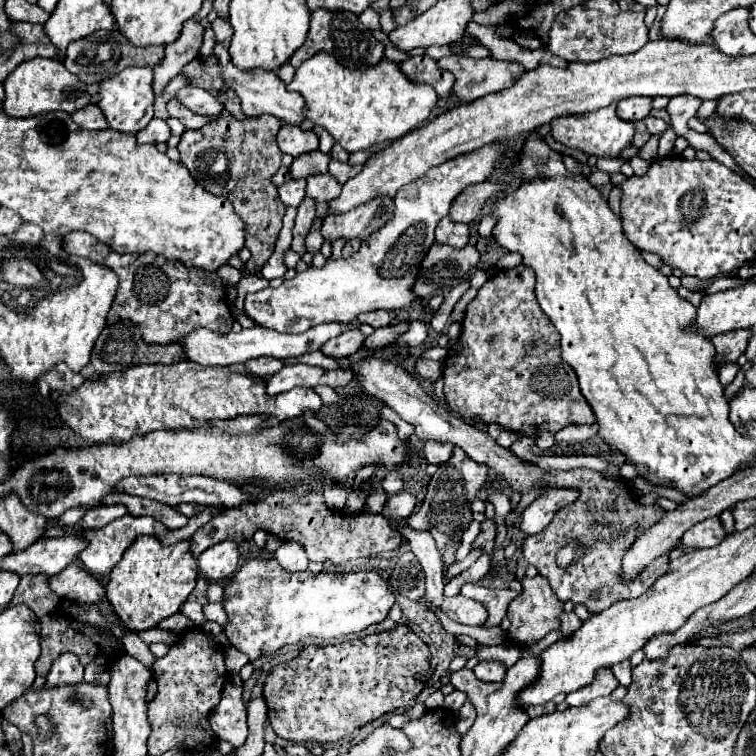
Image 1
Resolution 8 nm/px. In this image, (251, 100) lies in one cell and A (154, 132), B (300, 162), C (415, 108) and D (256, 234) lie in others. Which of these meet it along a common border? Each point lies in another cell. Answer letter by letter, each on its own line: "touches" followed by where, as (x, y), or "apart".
A: apart
B: apart
C: touches (300, 95)
D: touches (264, 114)

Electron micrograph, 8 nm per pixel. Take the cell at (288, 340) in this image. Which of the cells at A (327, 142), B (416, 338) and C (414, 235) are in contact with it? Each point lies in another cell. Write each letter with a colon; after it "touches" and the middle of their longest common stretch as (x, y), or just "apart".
A: apart
B: apart
C: touches (298, 333)

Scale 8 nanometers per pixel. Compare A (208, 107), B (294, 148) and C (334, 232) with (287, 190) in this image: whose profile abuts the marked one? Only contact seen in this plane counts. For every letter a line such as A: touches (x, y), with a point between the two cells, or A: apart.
A: apart
B: apart
C: apart

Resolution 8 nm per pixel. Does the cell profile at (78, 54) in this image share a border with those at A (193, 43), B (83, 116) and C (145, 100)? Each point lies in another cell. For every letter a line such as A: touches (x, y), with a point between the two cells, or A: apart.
A: touches (161, 59)
B: apart
C: touches (125, 69)

